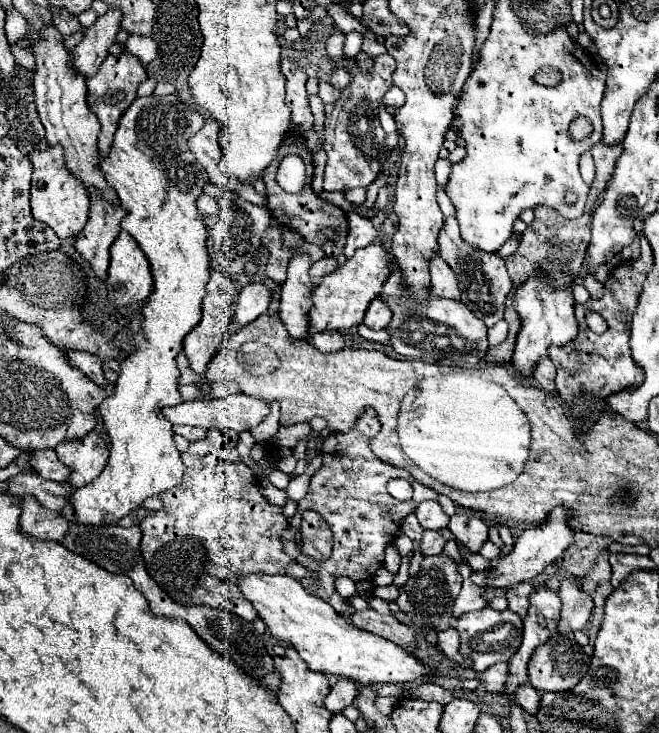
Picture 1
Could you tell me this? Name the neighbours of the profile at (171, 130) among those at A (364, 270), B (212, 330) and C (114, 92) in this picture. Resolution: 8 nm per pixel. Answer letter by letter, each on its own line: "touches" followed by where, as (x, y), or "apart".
A: apart
B: touches (201, 311)
C: touches (117, 129)

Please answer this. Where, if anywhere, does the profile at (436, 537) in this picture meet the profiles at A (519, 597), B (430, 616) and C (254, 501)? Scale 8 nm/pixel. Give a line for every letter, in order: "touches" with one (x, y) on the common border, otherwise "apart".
A: apart
B: touches (434, 554)
C: apart

